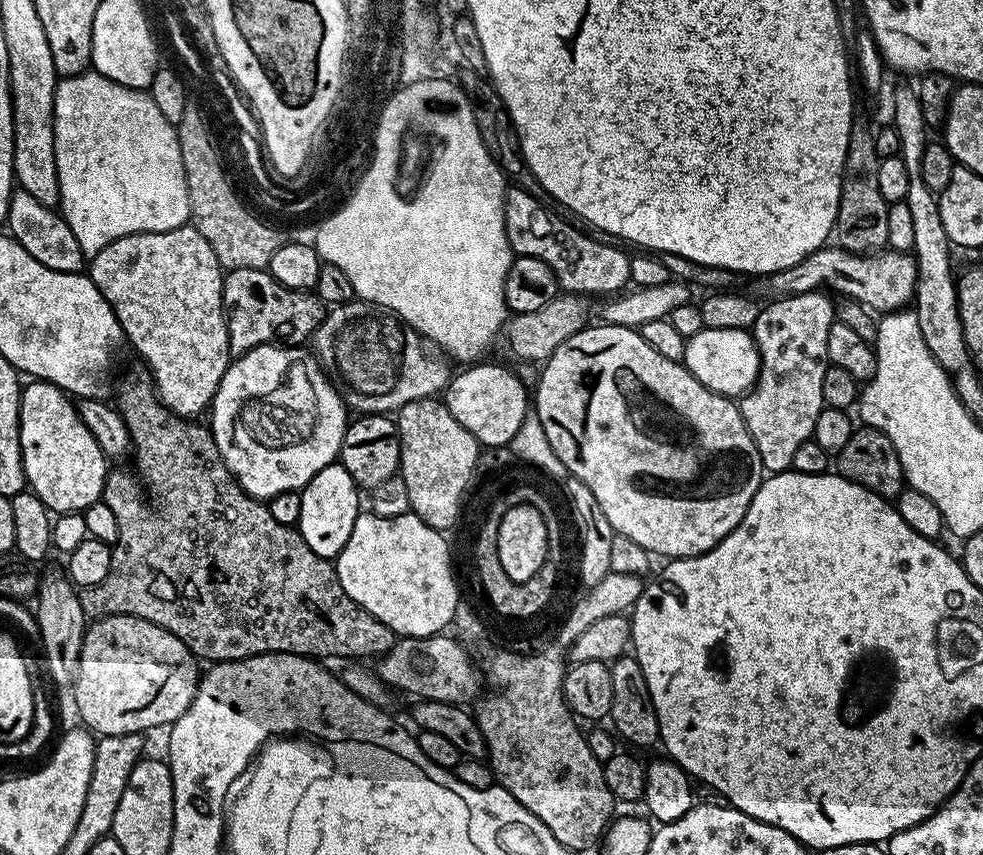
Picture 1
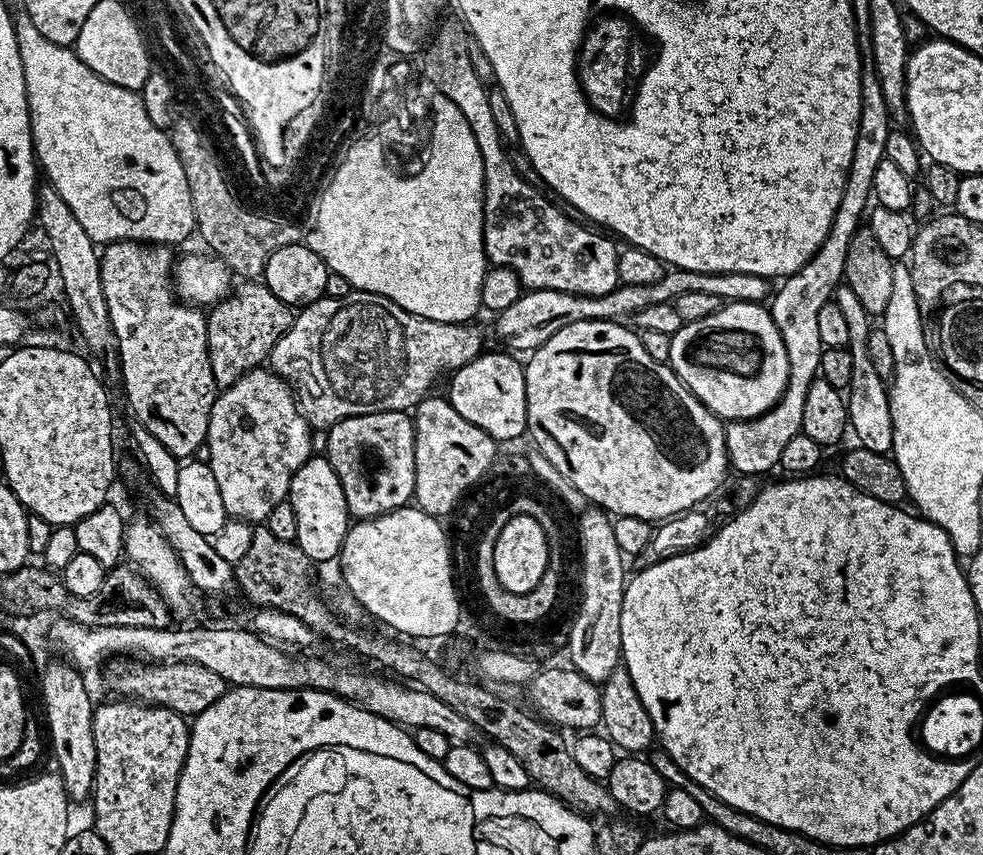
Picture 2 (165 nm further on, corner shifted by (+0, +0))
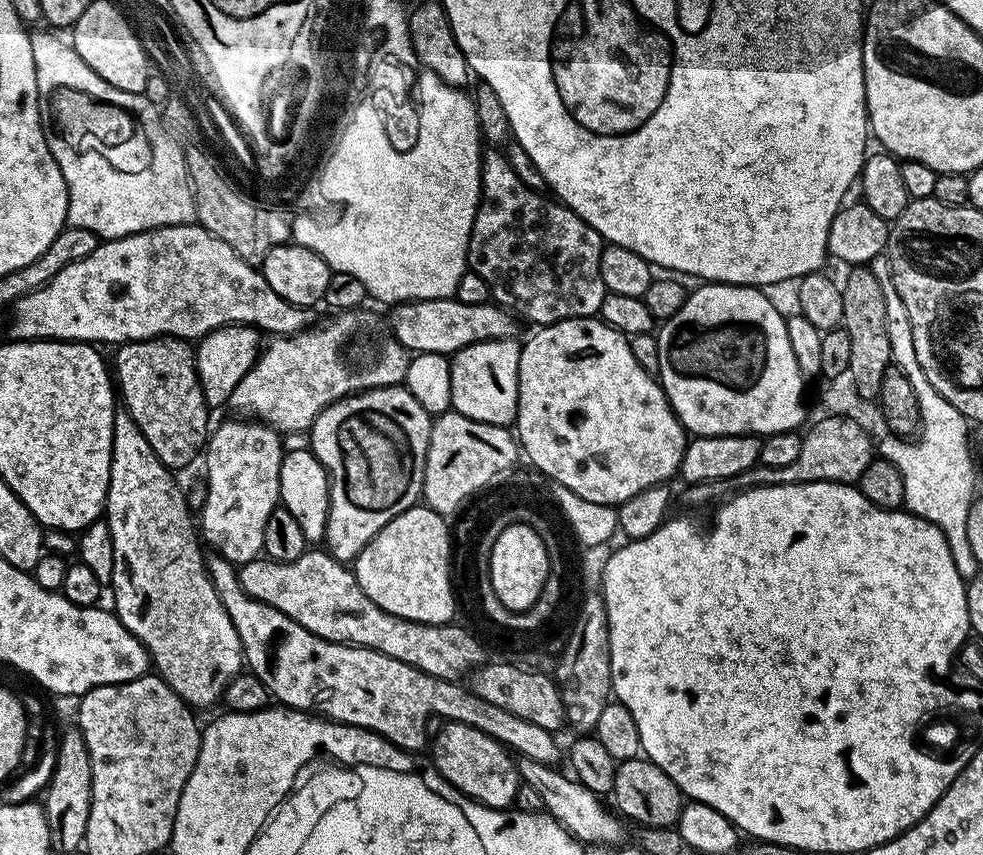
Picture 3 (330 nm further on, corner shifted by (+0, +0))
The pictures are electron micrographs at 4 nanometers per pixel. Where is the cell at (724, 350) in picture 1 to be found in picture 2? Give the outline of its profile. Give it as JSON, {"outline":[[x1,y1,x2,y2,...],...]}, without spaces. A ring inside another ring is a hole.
{"outline":[[750,302,725,303,714,314,710,314,706,318,698,318,698,322,690,322,689,324,684,323,684,325,682,325,671,337,672,341,670,342,670,358,668,359,668,364,676,371,677,378,680,379,680,381,713,412,713,414,719,416,720,419,725,422,749,420,755,416,760,416,766,410,770,410,775,406,780,400,782,393,784,393,786,378,788,377,786,346,782,346,782,338,778,334,778,326,774,326,771,311,769,311,764,304,751,304]]}

